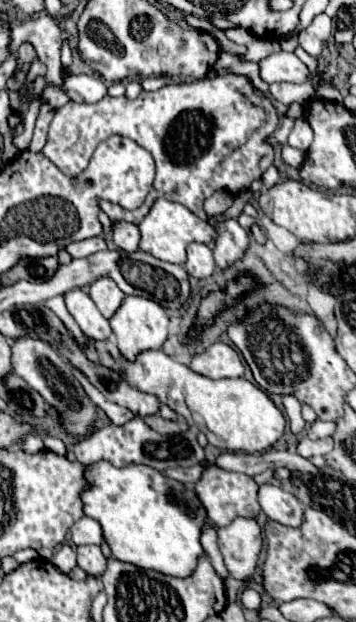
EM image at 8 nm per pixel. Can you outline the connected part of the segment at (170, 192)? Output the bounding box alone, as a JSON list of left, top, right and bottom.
[42,70,274,224]

